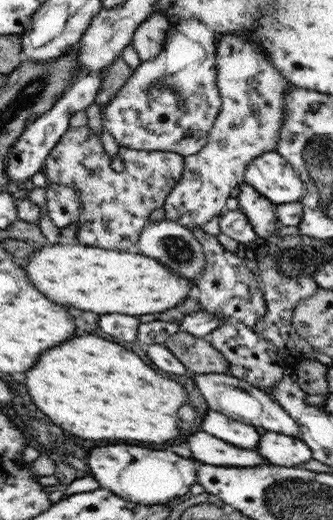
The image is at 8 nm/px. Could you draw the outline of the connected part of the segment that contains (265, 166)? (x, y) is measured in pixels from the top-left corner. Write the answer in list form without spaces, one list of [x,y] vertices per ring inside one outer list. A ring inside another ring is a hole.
[[[273,150],[252,158],[245,167],[242,180],[274,205],[297,202],[304,195],[301,179]]]

